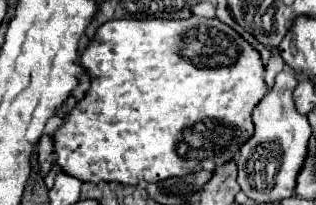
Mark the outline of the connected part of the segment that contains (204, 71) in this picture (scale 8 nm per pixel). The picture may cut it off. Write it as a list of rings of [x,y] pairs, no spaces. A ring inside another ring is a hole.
[[[191,16],[187,20],[111,20],[101,26],[89,46],[79,54],[79,66],[87,70],[91,80],[85,98],[79,100],[69,114],[65,114],[63,124],[53,132],[53,162],[61,168],[61,172],[81,180],[81,182],[117,182],[125,186],[151,184],[167,178],[187,176],[199,170],[215,170],[223,162],[235,158],[239,146],[251,138],[251,110],[259,104],[259,100],[267,94],[267,86],[263,82],[265,66],[255,52],[233,28],[219,22],[217,18],[199,18]]]

